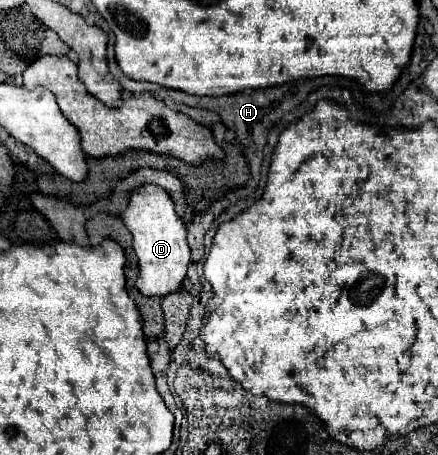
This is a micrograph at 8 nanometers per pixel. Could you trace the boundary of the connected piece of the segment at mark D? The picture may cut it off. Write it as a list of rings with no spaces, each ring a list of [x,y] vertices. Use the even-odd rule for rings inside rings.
[[[143,184],[129,192],[129,202],[121,212],[121,218],[127,230],[133,234],[133,250],[139,262],[139,278],[135,282],[137,290],[143,296],[163,296],[179,290],[187,274],[189,246],[185,240],[185,224],[175,212],[175,204],[171,202],[169,194],[155,184]]]

